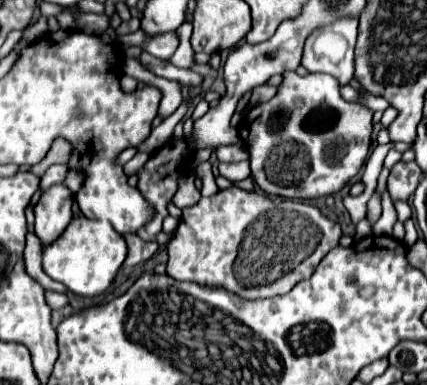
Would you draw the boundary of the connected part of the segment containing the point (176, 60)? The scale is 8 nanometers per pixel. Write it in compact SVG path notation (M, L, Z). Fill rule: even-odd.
M184 23L178 31L180 35L180 47L176 49L176 53L168 59L172 65L176 67L184 67L184 69L190 69L194 65L194 51L190 47L190 35L192 35L192 25L190 23Z

